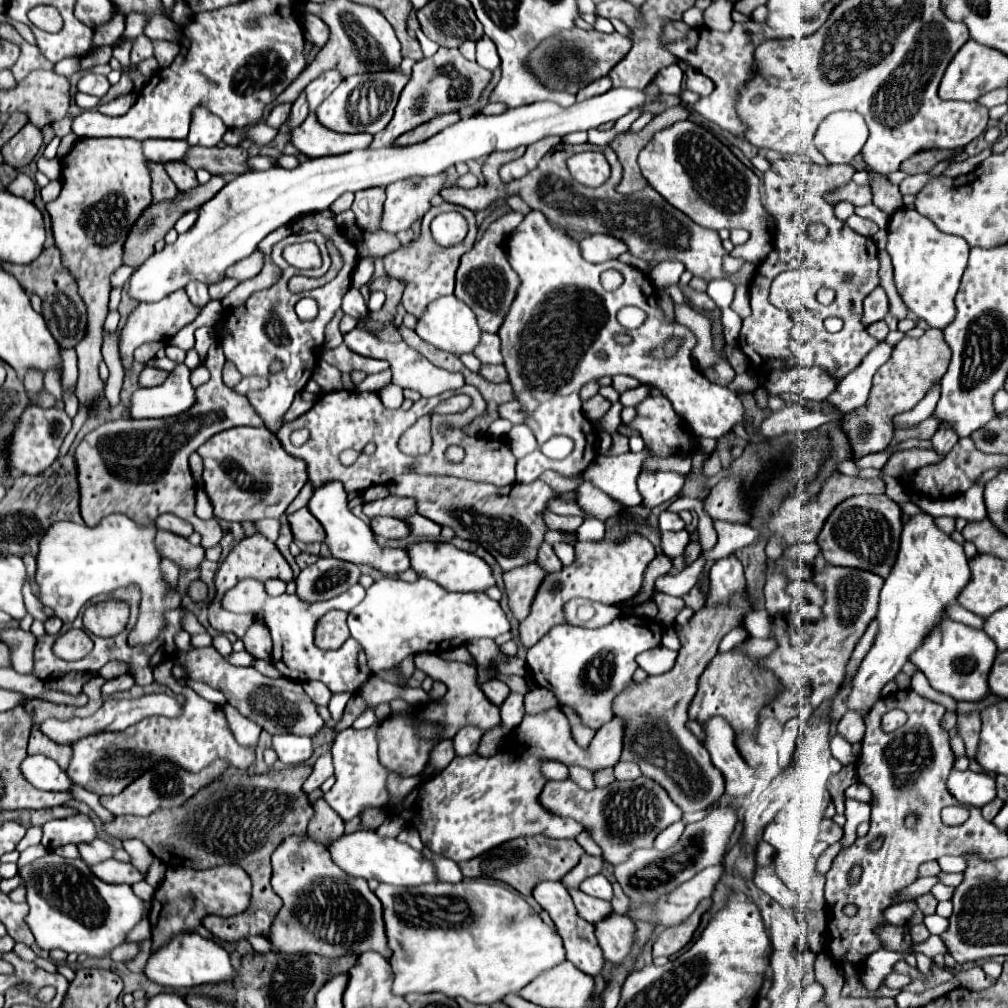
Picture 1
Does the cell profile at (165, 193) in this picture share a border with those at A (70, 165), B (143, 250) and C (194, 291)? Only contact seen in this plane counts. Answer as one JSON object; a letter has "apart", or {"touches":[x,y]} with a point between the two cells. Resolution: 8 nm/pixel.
{"A":{"touches":[151,181]},"B":{"touches":[167,200]},"C":"apart"}

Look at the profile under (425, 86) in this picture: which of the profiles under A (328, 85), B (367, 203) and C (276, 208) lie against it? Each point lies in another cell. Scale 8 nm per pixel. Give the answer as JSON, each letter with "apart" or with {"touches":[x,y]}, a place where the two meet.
{"A":"apart","B":"apart","C":{"touches":[380,147]}}

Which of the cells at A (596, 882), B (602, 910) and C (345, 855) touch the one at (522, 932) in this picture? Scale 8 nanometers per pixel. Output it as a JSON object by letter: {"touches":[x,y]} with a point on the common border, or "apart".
{"A":"apart","B":"apart","C":{"touches":[409,886]}}

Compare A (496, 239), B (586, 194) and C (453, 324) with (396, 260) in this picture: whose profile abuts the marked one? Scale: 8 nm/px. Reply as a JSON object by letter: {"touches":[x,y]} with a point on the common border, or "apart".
{"A":{"touches":[457,270]},"B":{"touches":[460,206]},"C":{"touches":[433,301]}}

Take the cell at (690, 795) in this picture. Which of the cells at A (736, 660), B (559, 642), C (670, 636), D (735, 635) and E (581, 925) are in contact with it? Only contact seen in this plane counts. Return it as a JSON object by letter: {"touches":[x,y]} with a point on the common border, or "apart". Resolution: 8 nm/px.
{"A":{"touches":[697,686]},"B":{"touches":[618,695]},"C":{"touches":[679,641]},"D":{"touches":[723,636]},"E":"apart"}

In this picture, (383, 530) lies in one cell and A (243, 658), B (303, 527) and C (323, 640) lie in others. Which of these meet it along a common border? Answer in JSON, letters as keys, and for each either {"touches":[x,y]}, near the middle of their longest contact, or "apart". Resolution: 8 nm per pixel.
{"A":"apart","B":"apart","C":"apart"}

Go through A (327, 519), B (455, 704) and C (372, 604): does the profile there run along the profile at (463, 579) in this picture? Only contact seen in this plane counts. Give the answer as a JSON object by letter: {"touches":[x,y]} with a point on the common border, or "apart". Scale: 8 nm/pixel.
{"A":{"touches":[409,558]},"B":"apart","C":{"touches":[448,589]}}

